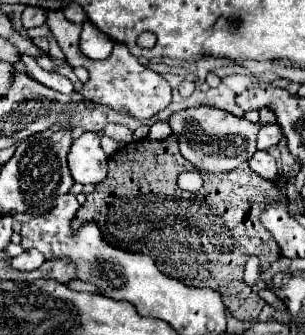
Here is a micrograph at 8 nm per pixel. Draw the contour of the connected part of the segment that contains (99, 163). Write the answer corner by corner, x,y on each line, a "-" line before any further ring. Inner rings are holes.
84,132
76,138
68,152
68,164
74,182
98,184
106,178
108,156
100,148
100,136
94,132

